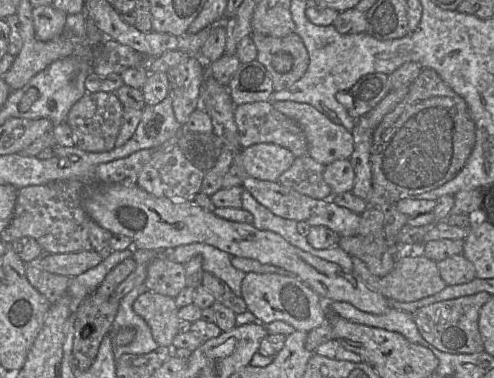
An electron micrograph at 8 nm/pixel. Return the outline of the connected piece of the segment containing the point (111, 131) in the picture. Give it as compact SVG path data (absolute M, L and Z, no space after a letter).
M87 92L71 107L66 119L74 133L76 146L86 152L107 152L114 149L123 123L123 110L116 93Z

